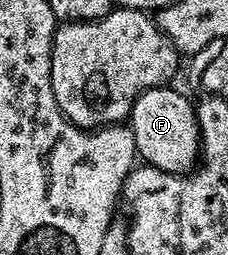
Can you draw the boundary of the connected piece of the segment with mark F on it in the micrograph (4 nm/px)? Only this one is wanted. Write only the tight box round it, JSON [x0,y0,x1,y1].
[128,85,202,175]

